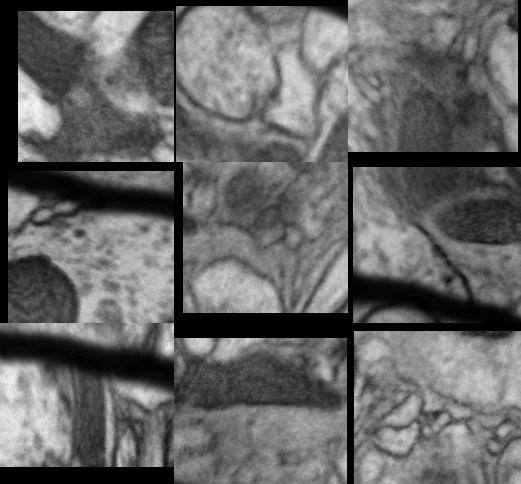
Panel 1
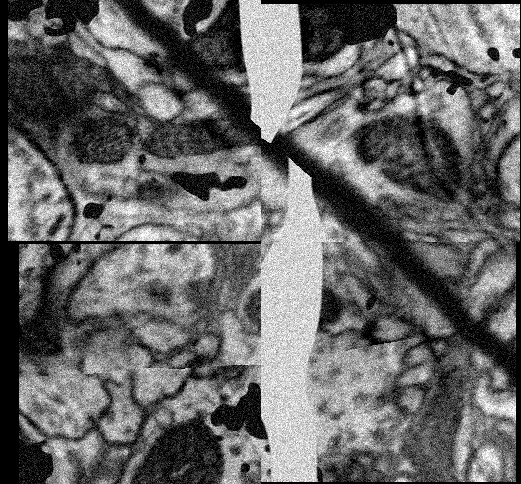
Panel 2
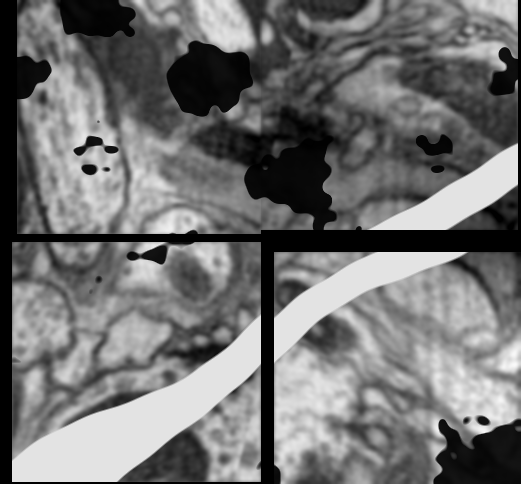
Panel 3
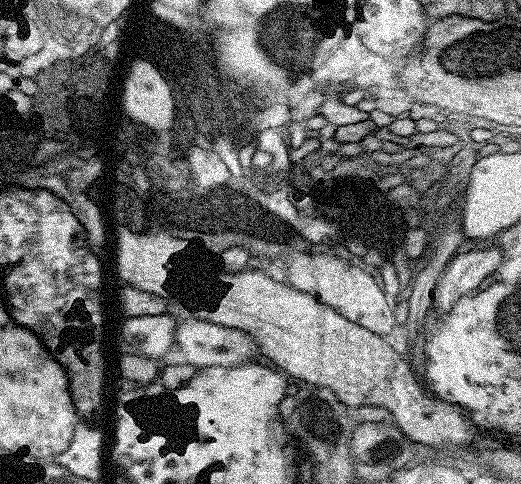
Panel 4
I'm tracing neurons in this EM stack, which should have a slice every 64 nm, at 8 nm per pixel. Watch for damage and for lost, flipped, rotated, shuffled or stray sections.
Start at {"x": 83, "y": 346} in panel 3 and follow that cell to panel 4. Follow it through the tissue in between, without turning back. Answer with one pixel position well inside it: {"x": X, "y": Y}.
{"x": 88, "y": 457}

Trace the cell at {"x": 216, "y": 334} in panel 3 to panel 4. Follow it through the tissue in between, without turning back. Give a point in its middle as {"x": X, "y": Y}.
{"x": 175, "y": 376}

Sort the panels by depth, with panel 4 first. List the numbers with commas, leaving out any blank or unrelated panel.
4, 1, 2, 3

